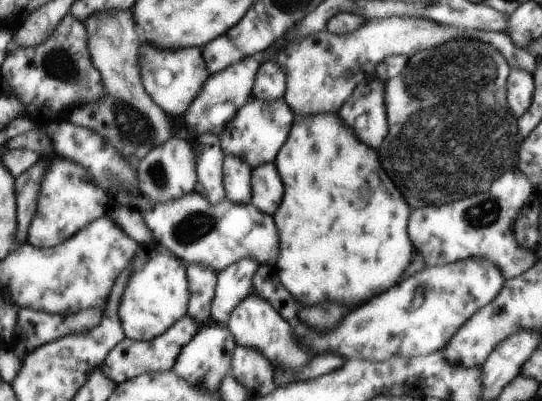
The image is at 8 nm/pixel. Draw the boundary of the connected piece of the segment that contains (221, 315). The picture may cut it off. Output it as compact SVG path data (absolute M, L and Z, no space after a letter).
M245 258L217 273L216 290L210 307L211 322L226 325L233 310L253 293L252 279L258 267L255 260Z

